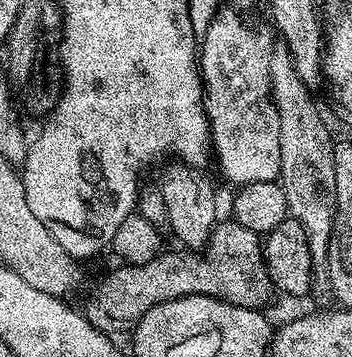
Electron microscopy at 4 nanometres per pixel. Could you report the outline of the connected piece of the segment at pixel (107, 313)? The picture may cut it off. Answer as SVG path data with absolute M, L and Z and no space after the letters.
M233 221L222 222L215 222L210 239L200 253L194 249L177 249L171 255L160 254L139 267L118 265L115 271L108 272L86 299L86 320L98 331L129 332L148 309L189 295L218 296L227 303L253 311L266 309L276 292L262 256L263 240L259 232L244 229Z

